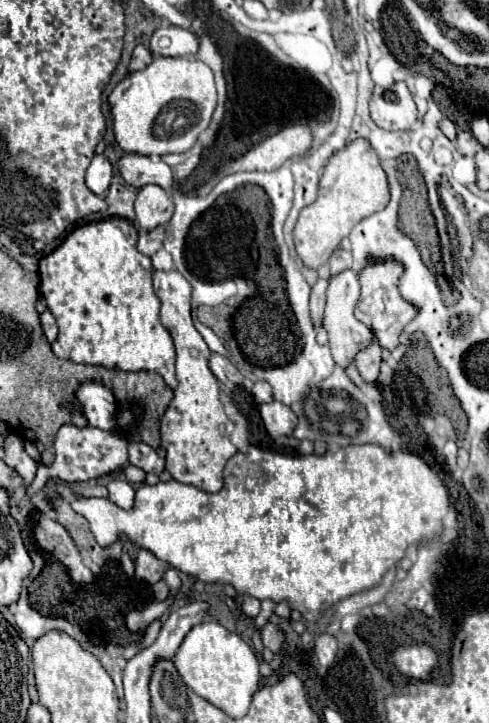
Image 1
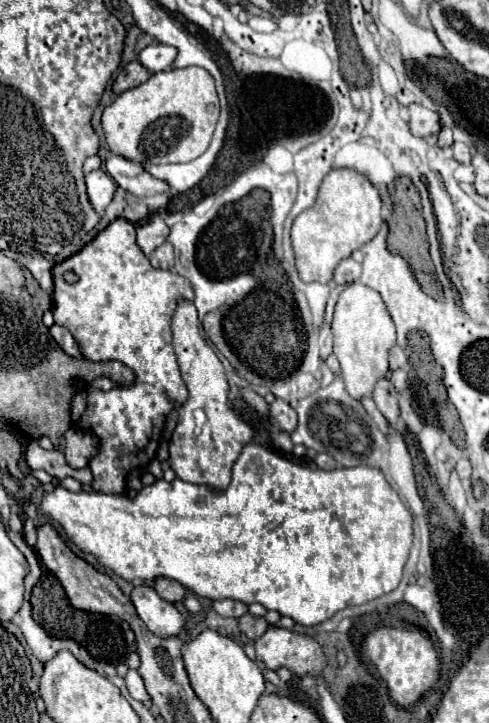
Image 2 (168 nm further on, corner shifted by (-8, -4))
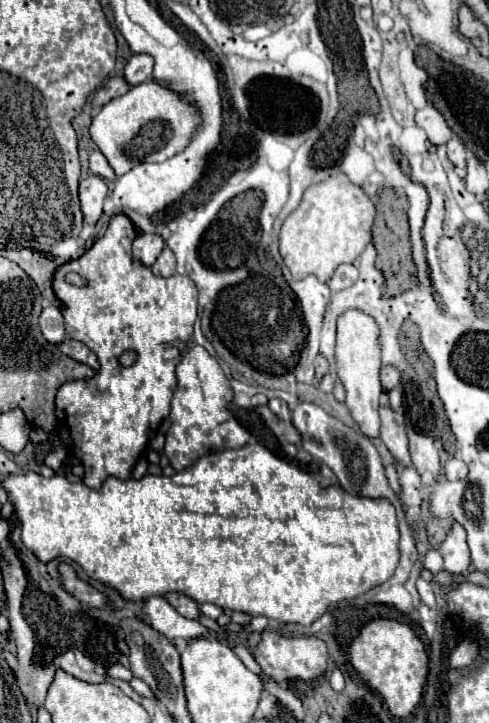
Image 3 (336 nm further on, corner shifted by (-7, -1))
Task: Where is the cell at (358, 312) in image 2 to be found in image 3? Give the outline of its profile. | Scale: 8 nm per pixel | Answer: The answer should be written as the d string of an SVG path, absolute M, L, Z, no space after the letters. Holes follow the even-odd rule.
M349 310L339 318L337 324L337 374L339 380L345 388L347 394L347 408L353 416L353 420L359 424L359 430L367 438L377 438L379 436L379 396L381 396L381 382L379 382L379 368L381 368L381 348L379 348L379 328L377 322L359 312L359 310Z

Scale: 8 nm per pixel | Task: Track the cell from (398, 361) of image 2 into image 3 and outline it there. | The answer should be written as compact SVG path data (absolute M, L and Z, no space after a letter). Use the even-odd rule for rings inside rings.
M391 366L381 368L381 386L383 386L385 392L397 388L399 384L401 384L401 374L399 374L397 368L391 368Z

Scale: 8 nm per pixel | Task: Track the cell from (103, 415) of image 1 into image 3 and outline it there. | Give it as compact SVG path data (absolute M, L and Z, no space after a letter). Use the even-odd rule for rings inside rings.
M67 338L67 340L59 346L59 350L61 350L65 356L69 356L69 358L73 358L73 360L77 360L77 362L89 364L93 370L99 370L97 356L95 356L95 354L93 354L85 344L81 344L81 342L77 342L77 340Z

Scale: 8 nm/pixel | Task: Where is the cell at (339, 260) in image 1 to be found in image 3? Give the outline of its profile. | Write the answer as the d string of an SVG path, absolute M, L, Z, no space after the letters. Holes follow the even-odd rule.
M341 264L327 284L333 292L339 292L339 290L345 290L345 288L353 286L357 282L357 274L359 272L357 272L355 264Z

